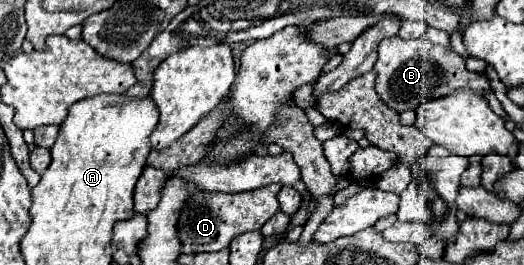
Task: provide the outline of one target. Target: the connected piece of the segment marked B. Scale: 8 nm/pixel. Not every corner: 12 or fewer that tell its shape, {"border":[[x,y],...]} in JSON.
{"border":[[426,38],[382,40],[378,96],[396,112],[462,88],[484,74]]}

